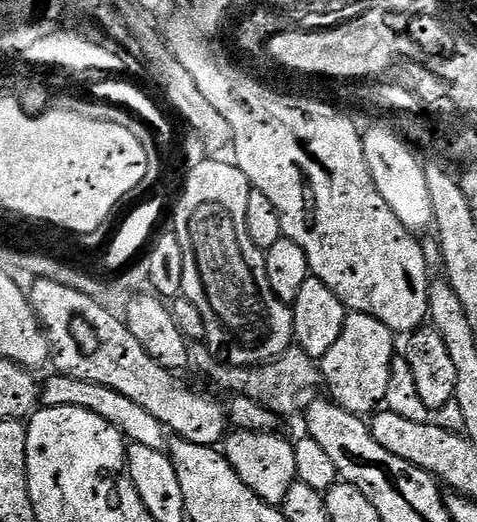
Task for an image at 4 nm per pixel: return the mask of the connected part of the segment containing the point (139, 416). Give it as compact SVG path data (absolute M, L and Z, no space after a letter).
M57 373L43 381L39 397L44 407L83 407L85 411L95 411L101 419L107 419L132 444L164 450L167 445L167 430L151 411L139 407L135 399L127 399L127 395L119 395L111 387L103 387L103 383L95 383L87 379L71 379L67 375Z

